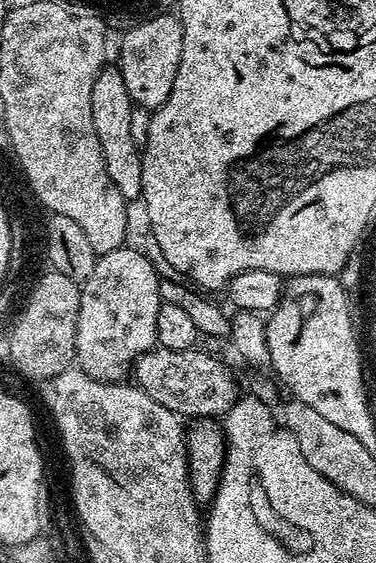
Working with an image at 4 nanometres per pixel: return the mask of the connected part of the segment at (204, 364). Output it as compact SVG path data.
M199 348L150 349L141 354L133 366L134 384L143 389L149 399L157 399L161 407L169 407L169 411L178 413L184 419L222 418L237 400L235 377L227 370L225 362L218 361L213 354Z

